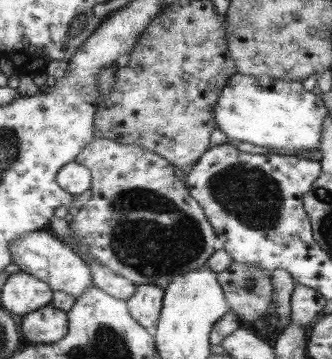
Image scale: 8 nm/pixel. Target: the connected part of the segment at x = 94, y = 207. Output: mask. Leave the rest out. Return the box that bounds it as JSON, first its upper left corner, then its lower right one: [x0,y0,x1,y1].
[69,137,224,292]

